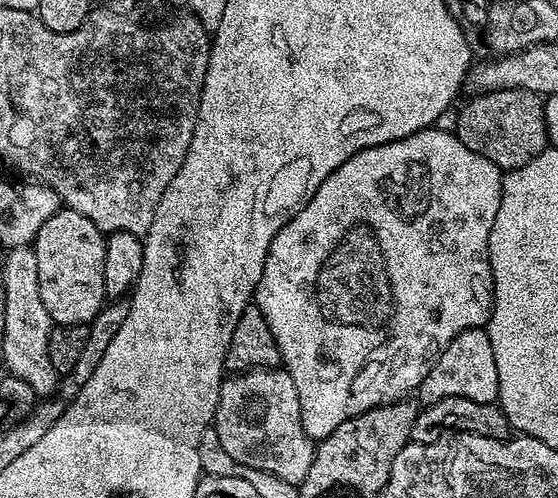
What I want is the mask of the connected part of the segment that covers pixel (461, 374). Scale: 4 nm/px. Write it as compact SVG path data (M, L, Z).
M487 328L467 329L458 334L430 367L426 379L422 379L418 390L421 406L436 404L451 396L465 397L484 404L497 400L498 366L494 364L494 347L490 347Z

